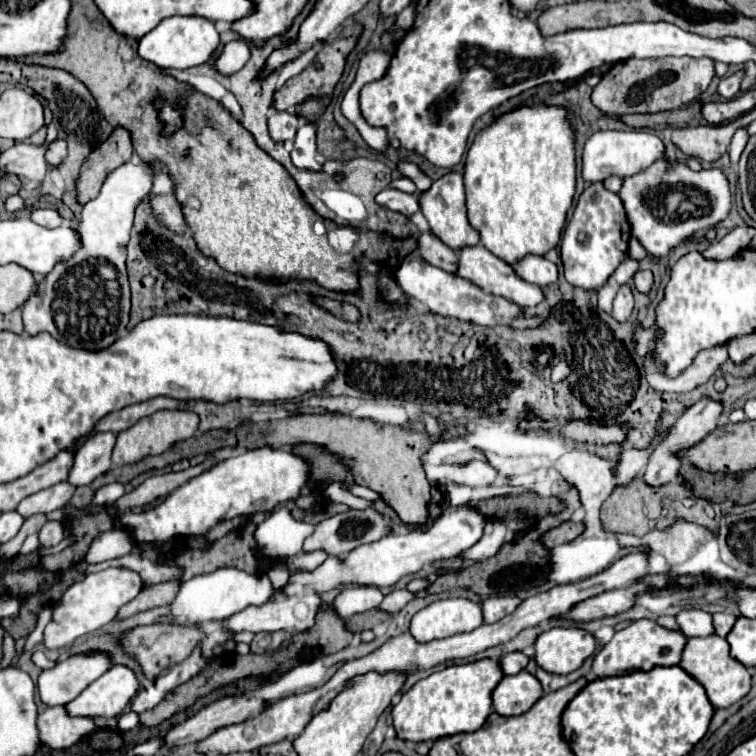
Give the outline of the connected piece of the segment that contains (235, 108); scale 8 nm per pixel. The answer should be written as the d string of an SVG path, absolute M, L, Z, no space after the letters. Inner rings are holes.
M229 92L223 99L222 104L224 107L231 113L233 117L235 117L237 120L242 119L242 110L241 107L236 100L235 96Z

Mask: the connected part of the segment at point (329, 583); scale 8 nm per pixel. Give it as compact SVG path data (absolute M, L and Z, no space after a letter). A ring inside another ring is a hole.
M462 504L458 508L452 508L452 510L444 512L428 528L428 532L426 532L426 528L414 528L404 536L388 534L388 536L384 536L376 542L362 544L362 546L354 548L352 552L348 552L346 558L328 556L312 572L304 572L304 570L290 572L288 582L290 584L302 584L304 588L310 588L318 594L334 590L334 588L338 588L338 584L342 584L342 586L358 584L358 586L376 586L376 588L394 586L402 576L420 572L426 564L432 564L436 560L454 558L460 552L474 546L482 538L484 524L486 524L486 516L474 504Z

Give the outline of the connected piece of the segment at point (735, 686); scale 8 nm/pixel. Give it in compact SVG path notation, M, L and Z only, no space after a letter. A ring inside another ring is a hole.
M716 634L704 636L704 638L688 638L678 666L704 686L704 690L710 698L710 704L714 708L728 708L734 702L742 700L748 694L750 684L752 684L752 676L748 674L748 670L730 656L728 642Z

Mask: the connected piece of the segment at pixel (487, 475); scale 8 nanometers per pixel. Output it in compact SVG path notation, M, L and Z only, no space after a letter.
M470 460L466 464L440 464L428 470L428 480L446 480L464 486L488 486L496 478L496 470L488 462Z

